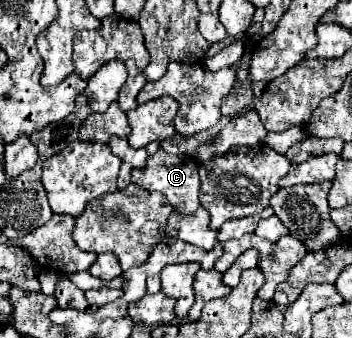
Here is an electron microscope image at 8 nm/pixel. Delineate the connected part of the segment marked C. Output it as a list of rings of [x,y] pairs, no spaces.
[[[157,150],[153,156],[149,156],[145,168],[137,168],[131,172],[131,182],[137,184],[139,188],[145,188],[145,190],[155,190],[155,192],[161,192],[169,202],[171,206],[177,210],[177,212],[195,212],[199,208],[199,162],[191,156],[169,156],[165,150]]]

